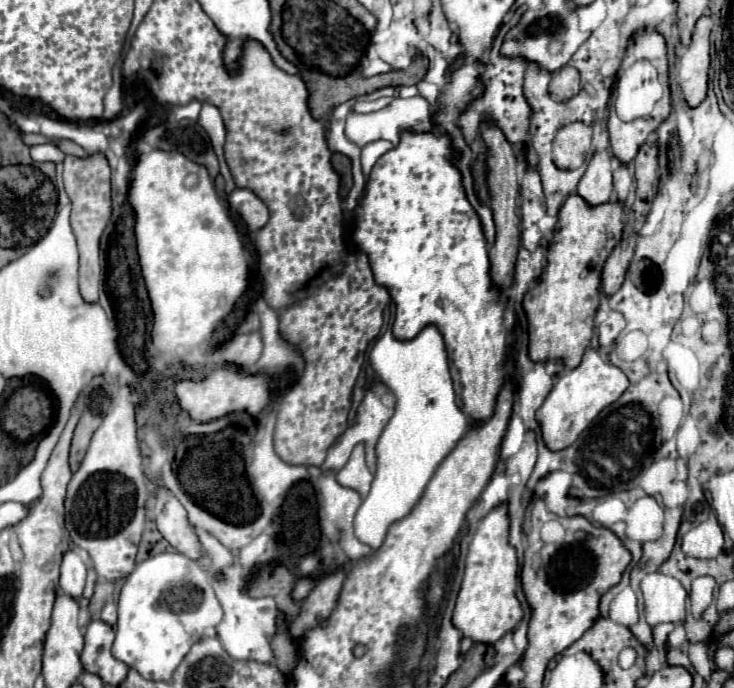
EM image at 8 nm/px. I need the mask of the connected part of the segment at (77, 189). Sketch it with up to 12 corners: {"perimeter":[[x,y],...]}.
{"perimeter":[[67,155],[79,291],[99,301],[99,237],[111,213],[105,155]]}

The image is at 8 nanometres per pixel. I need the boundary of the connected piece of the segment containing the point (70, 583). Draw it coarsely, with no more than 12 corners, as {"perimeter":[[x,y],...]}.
{"perimeter":[[77,551],[61,561],[59,591],[79,599],[85,587],[85,567]]}

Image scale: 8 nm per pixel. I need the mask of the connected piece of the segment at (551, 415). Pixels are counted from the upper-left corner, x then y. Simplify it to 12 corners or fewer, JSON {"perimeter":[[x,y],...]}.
{"perimeter":[[587,349],[537,411],[545,445],[571,445],[627,391],[619,367]]}

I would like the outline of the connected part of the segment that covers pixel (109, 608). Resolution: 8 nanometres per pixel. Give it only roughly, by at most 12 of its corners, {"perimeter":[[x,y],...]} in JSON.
{"perimeter":[[107,603],[101,609],[99,619],[115,625],[117,605]]}

